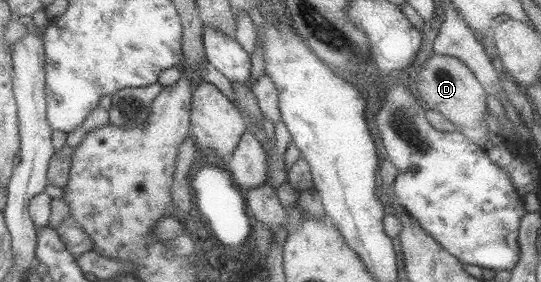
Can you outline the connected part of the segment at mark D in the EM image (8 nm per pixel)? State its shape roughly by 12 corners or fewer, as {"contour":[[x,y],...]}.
{"contour":[[434,52],[414,88],[488,147],[487,93],[458,57]]}

